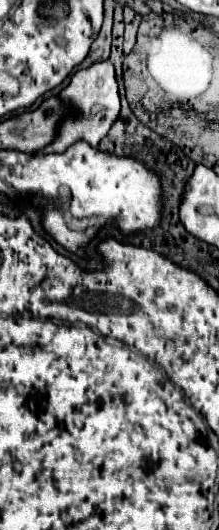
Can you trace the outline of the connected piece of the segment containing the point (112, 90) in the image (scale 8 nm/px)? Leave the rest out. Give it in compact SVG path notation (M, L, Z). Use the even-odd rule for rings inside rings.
M99 61L93 63L87 69L79 69L69 85L61 91L61 97L65 101L69 101L71 105L71 115L59 125L59 135L57 141L51 143L47 149L41 149L37 153L59 153L65 151L69 145L73 145L75 141L85 139L89 145L99 145L99 141L107 135L109 127L115 123L117 115L119 115L119 85L117 85L117 77L115 77L115 67L113 63L107 61Z

